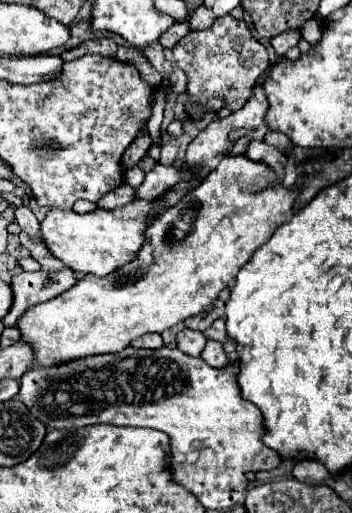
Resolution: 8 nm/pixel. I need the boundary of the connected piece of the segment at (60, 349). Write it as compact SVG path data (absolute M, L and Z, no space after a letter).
M238 155L232 159L222 159L200 185L196 185L186 197L182 197L182 201L178 201L174 207L162 213L162 217L158 217L154 225L150 225L150 229L146 231L146 245L142 253L138 253L138 261L124 265L124 269L118 269L118 273L110 273L110 277L84 275L62 295L46 303L32 305L18 319L20 341L30 345L34 351L32 367L54 367L92 355L120 353L136 337L142 337L146 333L162 333L164 329L170 329L176 323L206 309L218 297L218 293L236 277L236 273L252 257L252 253L260 245L264 245L278 229L278 225L282 225L292 215L298 187L270 187L272 177L274 173L270 173L266 165L258 165L248 157Z

